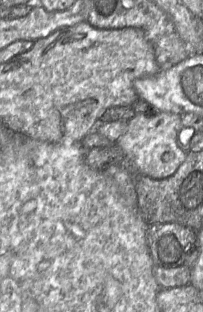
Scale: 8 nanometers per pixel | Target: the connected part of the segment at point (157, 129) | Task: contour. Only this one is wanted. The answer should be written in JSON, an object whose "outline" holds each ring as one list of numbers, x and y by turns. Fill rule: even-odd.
{"outline":[[154,111,154,114,136,114,127,122,127,130,116,144,123,150,136,174,154,179,164,179,173,175,185,161,187,152,178,144,181,115]]}

